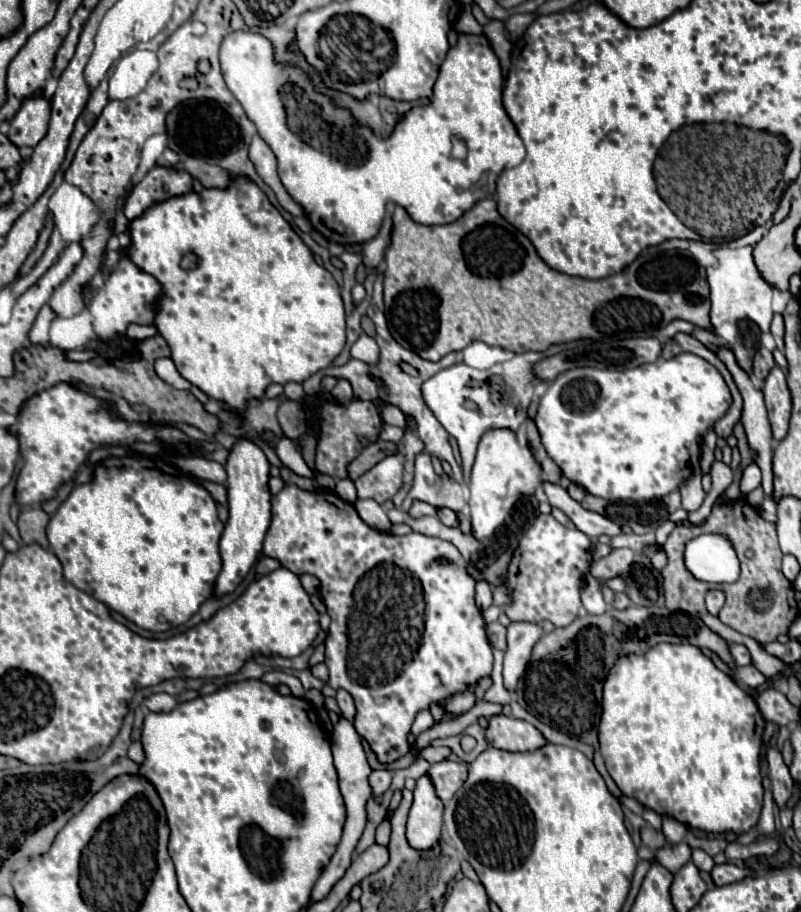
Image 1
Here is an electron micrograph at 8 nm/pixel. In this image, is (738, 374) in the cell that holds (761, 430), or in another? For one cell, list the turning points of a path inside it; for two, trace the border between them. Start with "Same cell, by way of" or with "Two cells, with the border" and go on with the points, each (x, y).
Same cell, by way of (752, 402)

